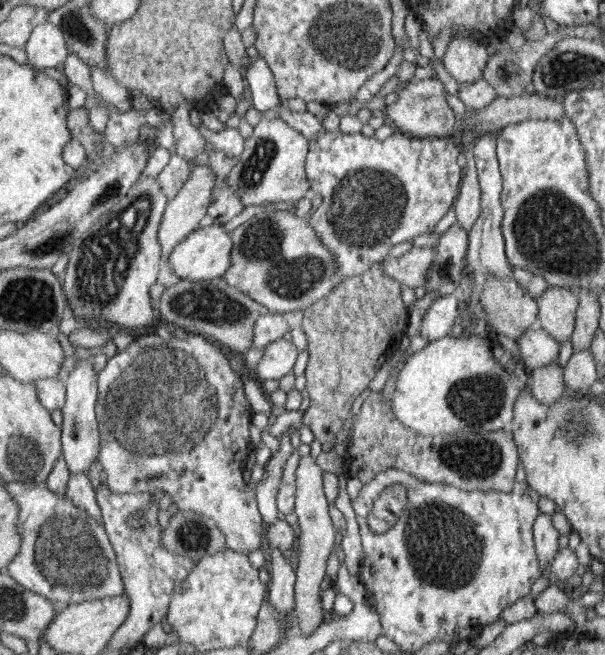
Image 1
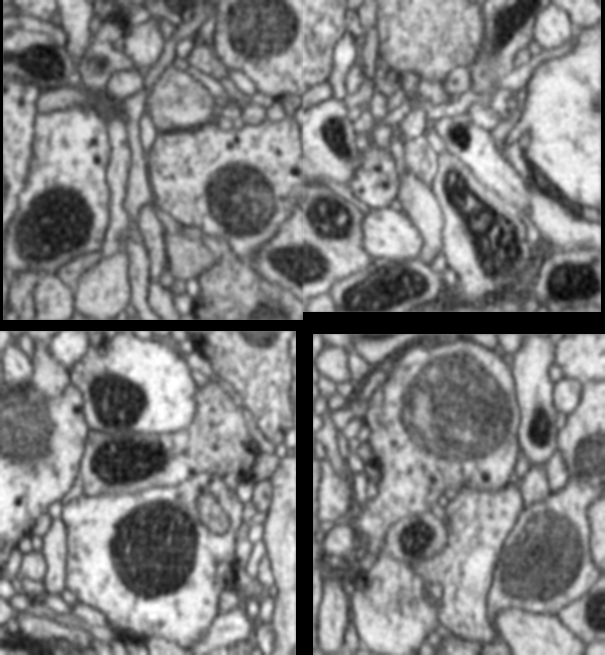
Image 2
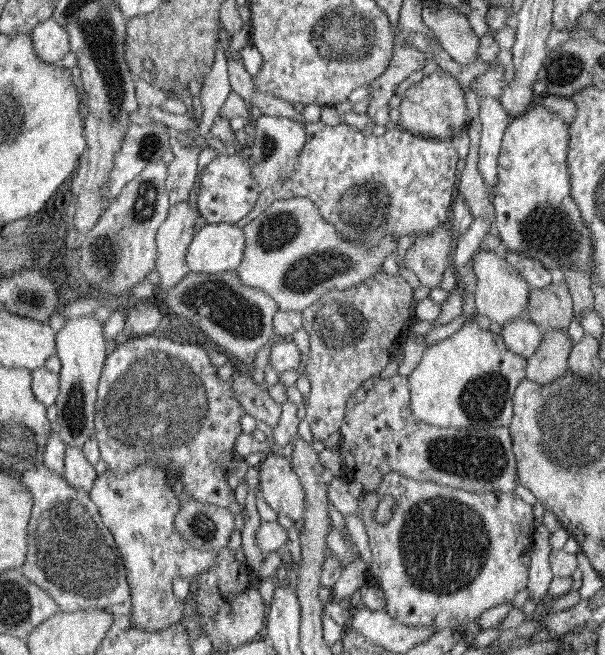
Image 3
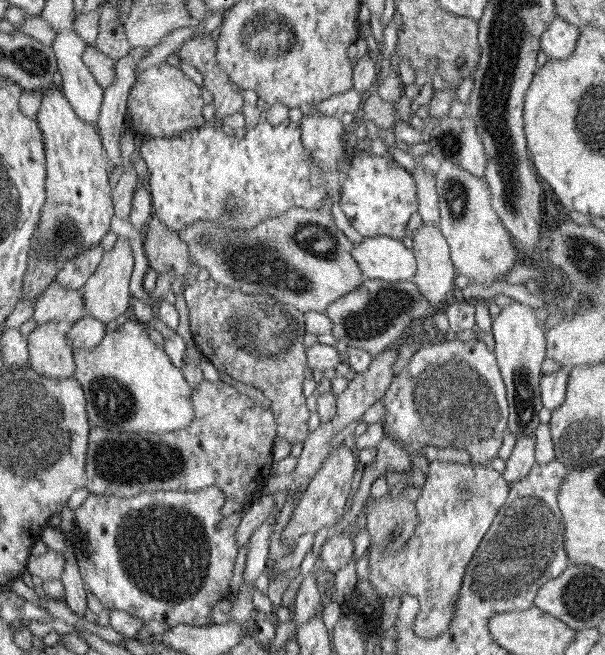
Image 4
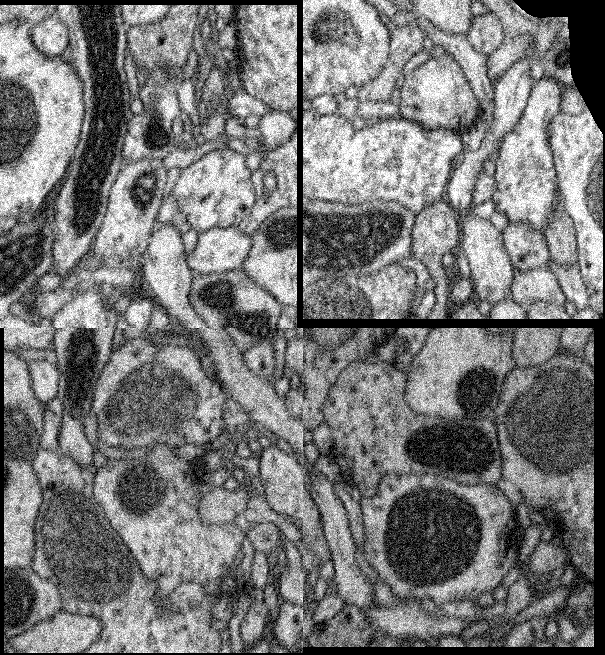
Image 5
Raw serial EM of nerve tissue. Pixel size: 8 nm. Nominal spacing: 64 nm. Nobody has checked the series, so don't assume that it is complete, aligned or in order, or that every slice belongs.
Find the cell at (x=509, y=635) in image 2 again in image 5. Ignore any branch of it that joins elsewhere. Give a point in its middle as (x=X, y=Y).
(x=49, y=644)

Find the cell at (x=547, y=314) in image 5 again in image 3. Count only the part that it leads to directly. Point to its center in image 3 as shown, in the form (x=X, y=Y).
(x=550, y=364)

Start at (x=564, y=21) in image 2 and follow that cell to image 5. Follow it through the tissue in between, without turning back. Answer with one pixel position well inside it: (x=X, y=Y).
(x=51, y=36)

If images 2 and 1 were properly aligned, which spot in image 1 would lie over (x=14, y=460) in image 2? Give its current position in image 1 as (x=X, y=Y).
(x=583, y=457)

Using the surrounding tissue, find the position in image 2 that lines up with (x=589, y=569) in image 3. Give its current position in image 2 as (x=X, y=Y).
(x=8, y=572)

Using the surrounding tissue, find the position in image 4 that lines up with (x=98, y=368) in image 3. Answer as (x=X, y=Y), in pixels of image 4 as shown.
(x=503, y=370)

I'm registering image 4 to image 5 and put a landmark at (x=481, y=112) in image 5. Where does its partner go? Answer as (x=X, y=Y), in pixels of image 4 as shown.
(x=118, y=118)

